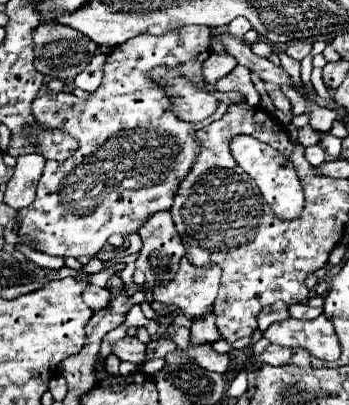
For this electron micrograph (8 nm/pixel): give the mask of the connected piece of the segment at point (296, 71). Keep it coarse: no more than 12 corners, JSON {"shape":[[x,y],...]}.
{"shape":[[276,50],[285,72],[291,76],[295,89],[305,98],[299,86],[300,61]]}

